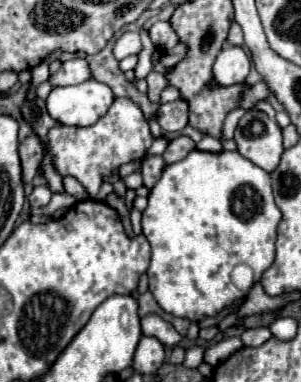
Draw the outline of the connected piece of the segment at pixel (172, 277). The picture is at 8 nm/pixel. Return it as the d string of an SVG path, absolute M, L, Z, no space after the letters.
M193 150L187 158L169 164L155 188L151 188L149 204L143 212L143 234L151 244L151 262L147 270L149 290L157 304L167 314L197 322L205 316L223 312L237 300L245 300L247 294L231 282L229 274L241 262L249 264L255 276L261 276L273 264L279 220L281 212L273 200L271 176L239 152L211 154Z

